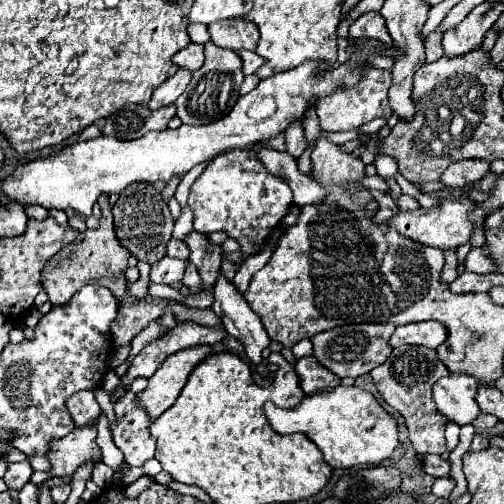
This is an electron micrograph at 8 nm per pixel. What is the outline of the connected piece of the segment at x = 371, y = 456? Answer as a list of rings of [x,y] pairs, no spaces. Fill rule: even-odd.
[[[342,387],[314,393],[304,397],[292,409],[278,409],[268,403],[266,417],[280,435],[304,433],[322,451],[324,461],[330,467],[354,467],[354,465],[378,465],[392,455],[398,447],[398,425],[392,415],[374,399],[372,393],[360,387]]]

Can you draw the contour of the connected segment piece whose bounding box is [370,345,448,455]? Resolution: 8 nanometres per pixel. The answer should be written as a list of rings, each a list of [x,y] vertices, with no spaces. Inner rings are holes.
[[[402,345],[392,351],[386,363],[374,367],[370,375],[374,379],[374,385],[382,393],[384,401],[404,417],[408,427],[408,439],[412,441],[414,451],[418,455],[426,455],[426,453],[442,455],[446,451],[444,429],[448,419],[440,415],[440,411],[436,411],[436,405],[432,403],[432,387],[436,379],[448,375],[448,369],[438,359],[436,351],[418,345]]]

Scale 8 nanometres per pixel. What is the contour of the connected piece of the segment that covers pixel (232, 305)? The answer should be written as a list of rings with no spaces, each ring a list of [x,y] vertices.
[[[222,275],[214,285],[214,313],[222,319],[226,333],[244,345],[244,351],[252,365],[260,365],[262,349],[270,345],[268,333],[264,331],[260,317],[248,307],[246,299],[238,289],[228,283]]]

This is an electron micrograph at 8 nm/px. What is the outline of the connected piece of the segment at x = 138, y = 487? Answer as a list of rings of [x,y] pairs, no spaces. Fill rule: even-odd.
[[[140,477],[136,483],[132,483],[132,485],[128,485],[122,493],[126,495],[126,497],[130,497],[130,499],[134,499],[134,497],[138,497],[150,483],[154,483],[152,479],[148,479],[148,477]]]

